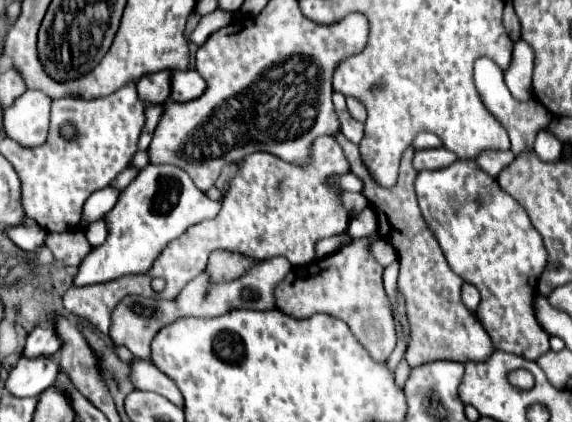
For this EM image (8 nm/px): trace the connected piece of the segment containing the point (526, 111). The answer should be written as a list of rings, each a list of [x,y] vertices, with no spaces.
[[[477,59],[475,61],[475,87],[479,91],[479,97],[483,101],[483,105],[487,107],[489,113],[493,113],[505,127],[505,131],[509,133],[509,139],[511,139],[511,151],[515,155],[523,153],[523,151],[529,151],[533,149],[533,143],[535,143],[535,135],[541,127],[547,127],[551,123],[551,115],[549,111],[537,103],[537,101],[529,101],[529,103],[521,103],[517,99],[513,99],[513,95],[509,93],[507,85],[503,83],[503,71],[497,63],[493,63],[491,59]]]

